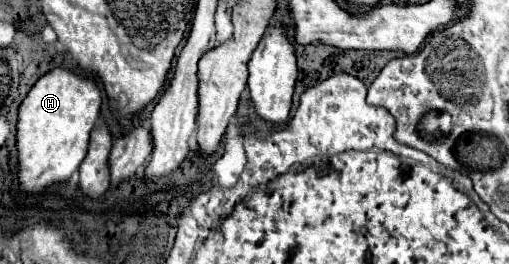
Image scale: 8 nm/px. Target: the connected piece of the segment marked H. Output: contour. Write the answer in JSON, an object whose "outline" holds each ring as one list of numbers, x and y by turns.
{"outline":[[57,67,45,73,27,93,19,107,17,149,19,149,19,185,25,193,67,181,81,165,89,147,89,133,99,117,101,89,89,77,79,77,69,69]]}

